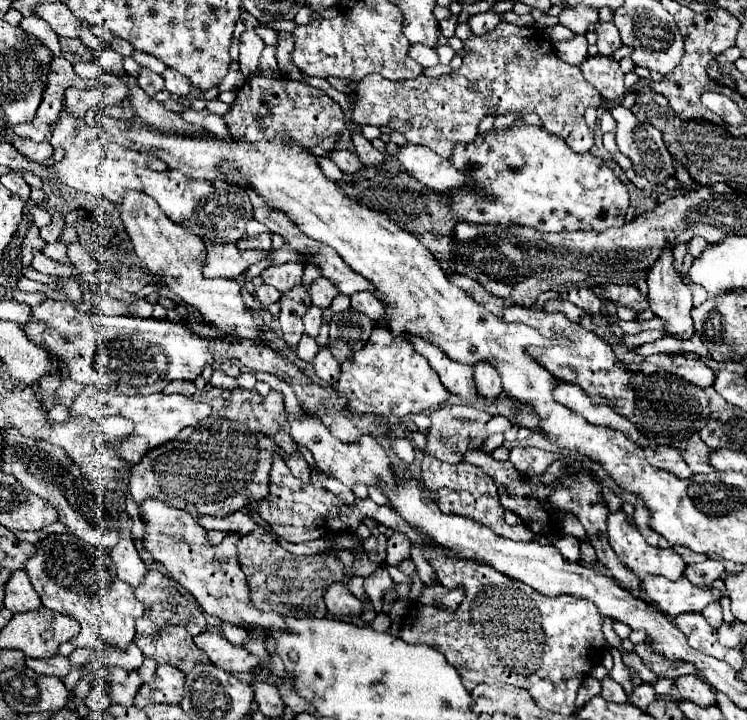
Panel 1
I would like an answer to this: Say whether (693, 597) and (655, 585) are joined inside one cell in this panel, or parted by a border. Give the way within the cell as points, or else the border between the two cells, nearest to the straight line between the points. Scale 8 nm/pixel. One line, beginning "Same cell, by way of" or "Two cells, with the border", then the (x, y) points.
Same cell, by way of (691, 600), (676, 590)

